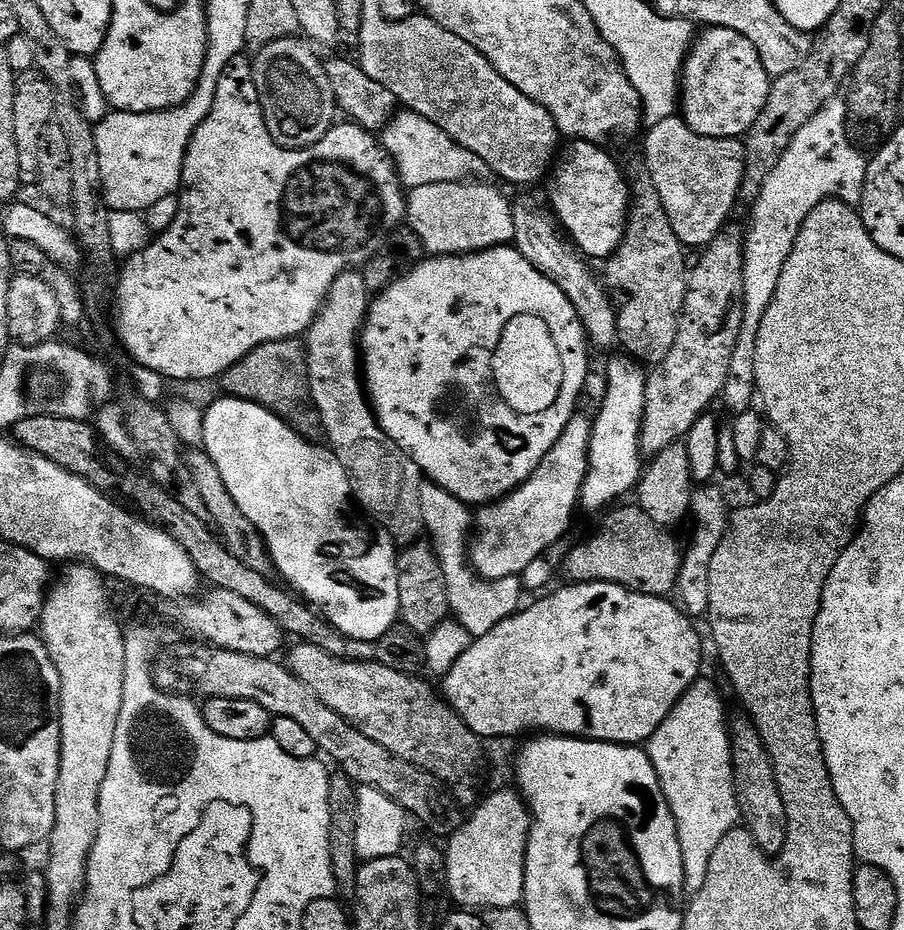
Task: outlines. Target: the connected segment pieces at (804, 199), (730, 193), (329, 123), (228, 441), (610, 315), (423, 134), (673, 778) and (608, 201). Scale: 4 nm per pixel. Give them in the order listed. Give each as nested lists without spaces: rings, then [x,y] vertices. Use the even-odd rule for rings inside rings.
[[[837,98],[826,102],[826,106],[794,134],[794,142],[790,142],[786,154],[782,154],[774,166],[774,174],[766,178],[762,194],[751,205],[752,225],[748,232],[746,228],[744,236],[744,317],[722,393],[722,404],[724,400],[732,414],[749,411],[757,399],[754,350],[758,346],[758,326],[762,326],[762,318],[766,310],[770,310],[770,302],[778,290],[778,278],[782,278],[782,266],[786,266],[786,258],[790,258],[790,250],[794,250],[794,242],[810,210],[823,200],[859,205],[867,173],[865,153],[848,136],[848,105]]]
[[[675,115],[648,128],[643,140],[642,159],[650,170],[658,198],[662,198],[662,206],[666,206],[674,234],[681,245],[703,249],[717,234],[725,231],[728,215],[740,200],[744,177],[743,139],[703,136]]]
[[[291,36],[270,42],[252,60],[252,81],[262,106],[272,140],[283,148],[308,148],[318,143],[338,120],[334,90],[326,78],[325,61],[320,60],[307,39]]]
[[[224,394],[221,397],[203,409],[202,448],[214,466],[218,466],[218,474],[222,474],[226,490],[230,490],[230,498],[238,502],[238,510],[242,510],[242,514],[246,514],[262,534],[275,571],[284,575],[283,583],[317,609],[349,641],[375,642],[395,629],[400,620],[396,569],[398,548],[391,536],[375,536],[352,517],[352,487],[346,478],[346,470],[342,470],[342,462],[338,462],[332,449],[323,443],[311,444],[299,436],[280,417],[283,415],[273,409],[238,396]]]
[[[532,200],[515,201],[512,204],[512,217],[514,218],[514,238],[512,244],[566,298],[570,298],[570,306],[578,314],[578,318],[584,327],[584,333],[588,335],[591,347],[616,348],[618,337],[616,335],[616,305],[608,295],[603,283],[591,272],[589,261],[569,241],[565,233],[558,227],[557,221],[547,211],[544,212]]]
[[[400,110],[389,120],[382,133],[384,149],[396,165],[400,183],[411,190],[418,186],[432,186],[438,182],[476,182],[489,175],[486,162],[477,154],[452,141],[438,126],[418,113]]]
[[[707,678],[695,680],[670,710],[666,722],[648,741],[646,751],[660,779],[666,802],[674,814],[681,846],[684,891],[694,894],[706,882],[710,857],[718,842],[741,823],[732,770],[730,720],[724,717],[724,700]]]
[[[573,140],[565,143],[559,149],[546,180],[546,183],[548,182],[548,200],[552,203],[551,215],[558,221],[559,227],[566,233],[567,239],[592,262],[595,260],[603,262],[616,253],[624,237],[624,228],[628,225],[629,183],[621,165],[619,168],[615,158],[604,151],[608,150],[601,145],[592,144],[588,140]]]

